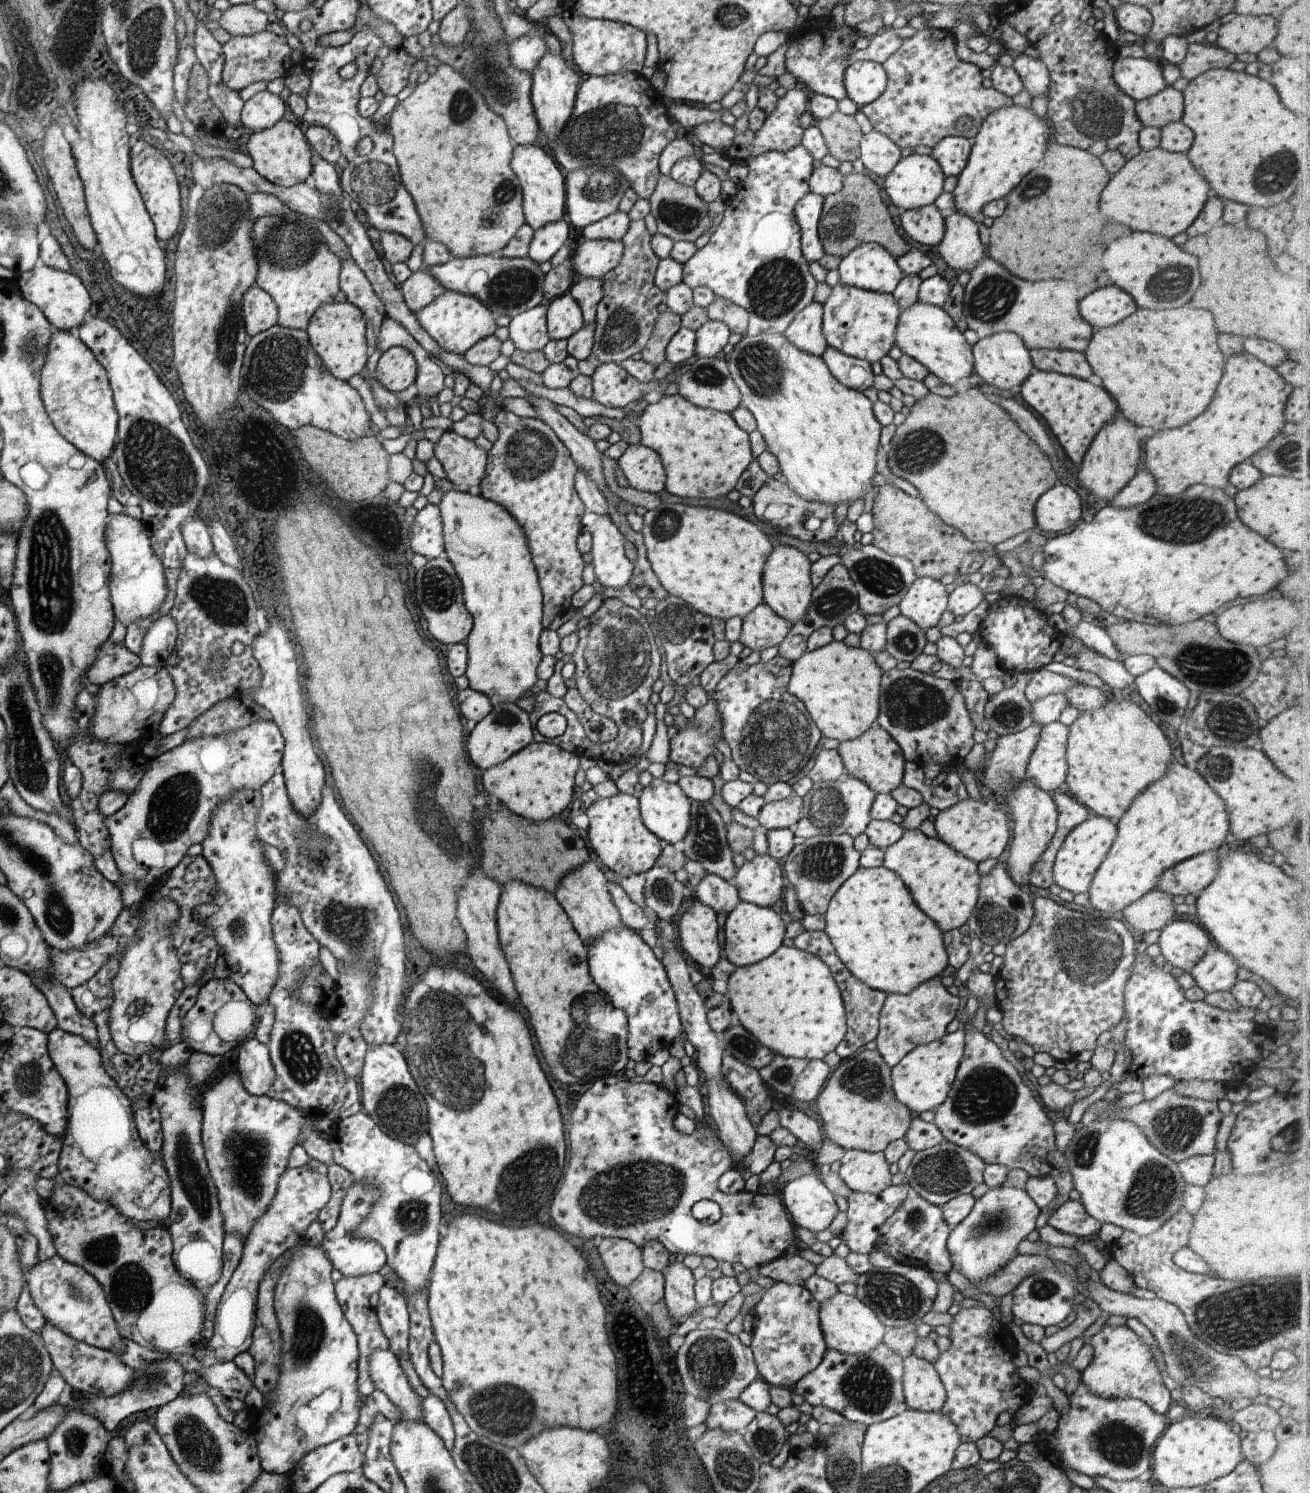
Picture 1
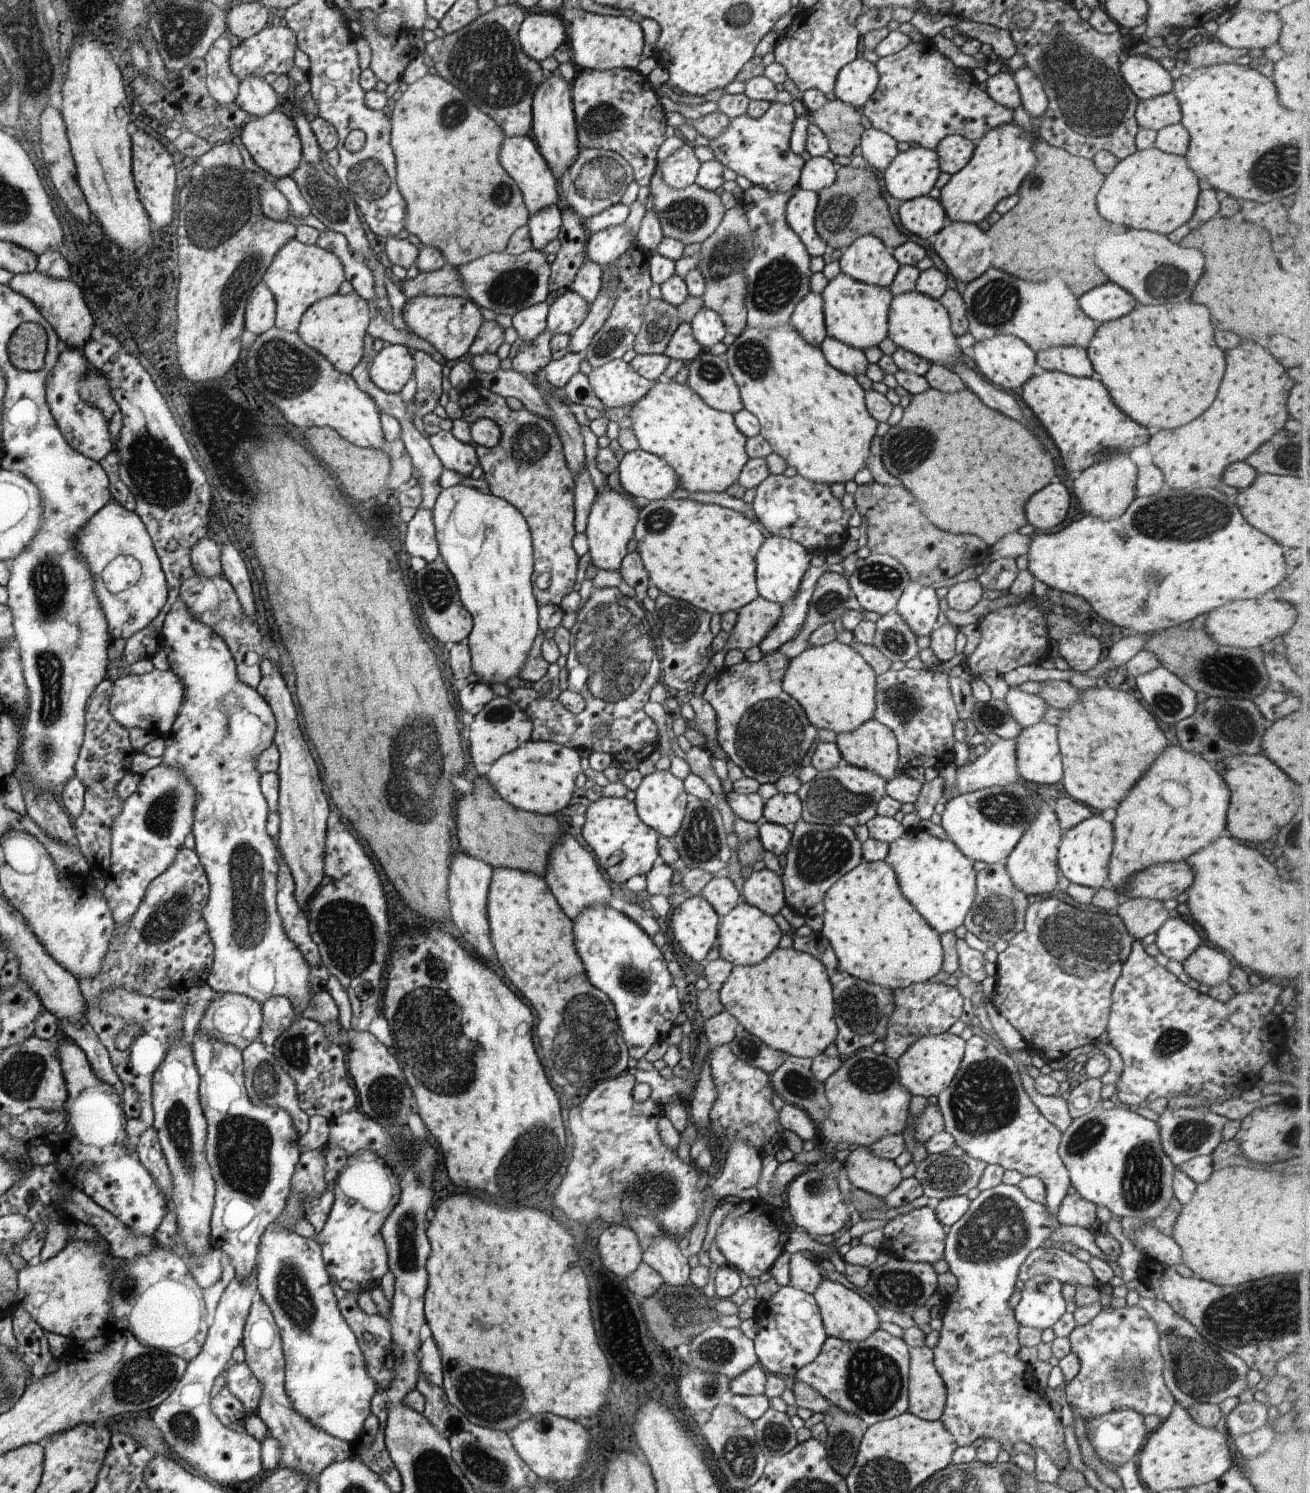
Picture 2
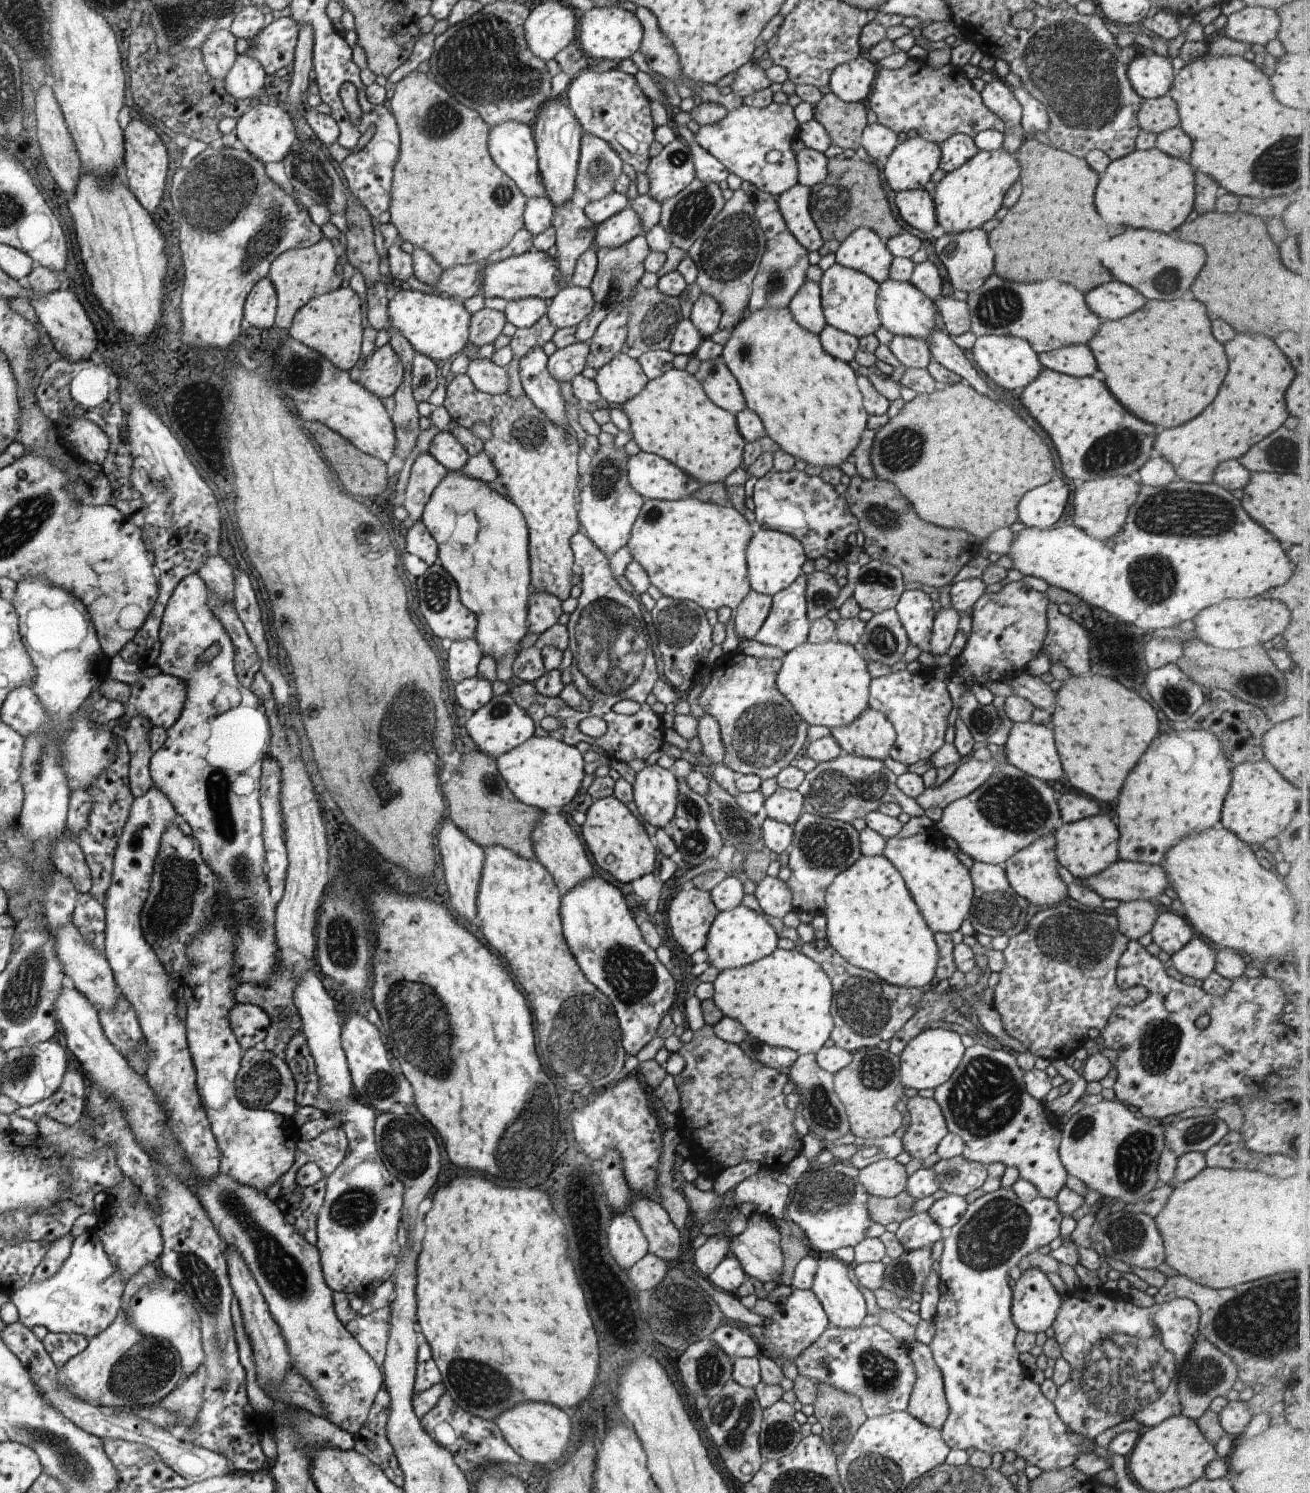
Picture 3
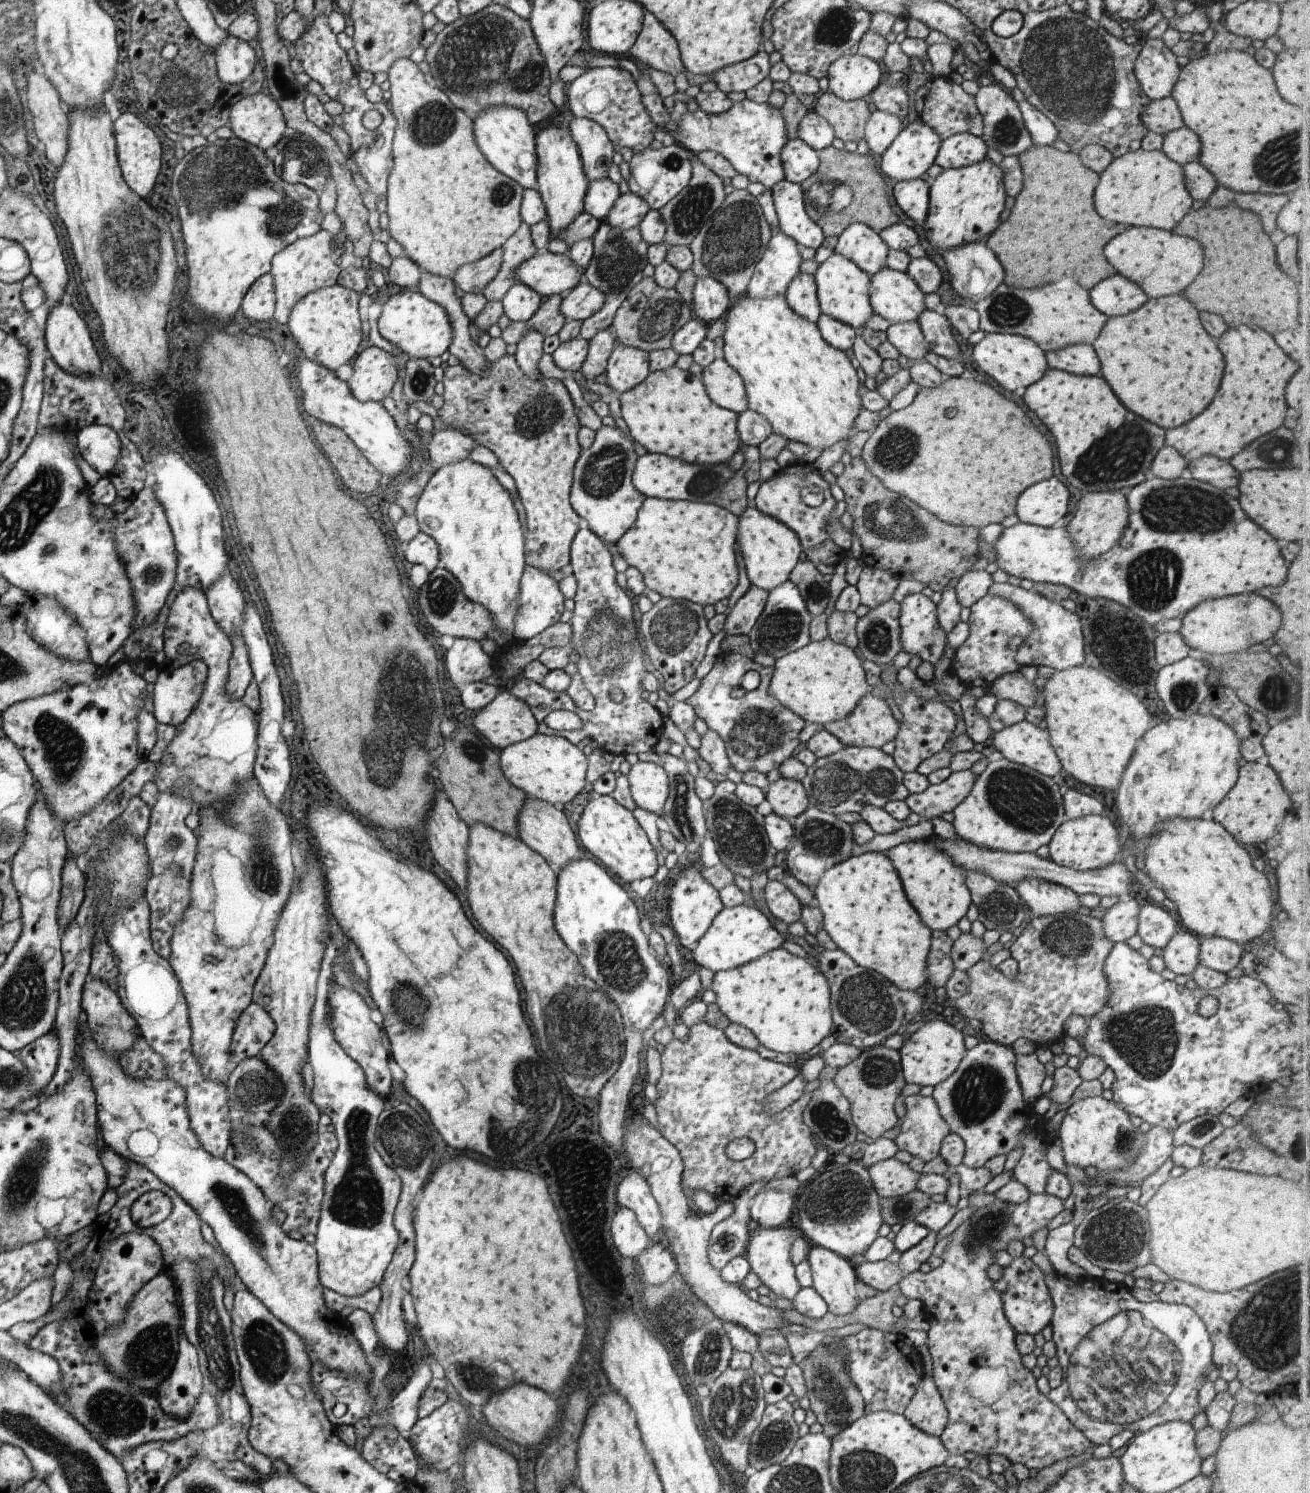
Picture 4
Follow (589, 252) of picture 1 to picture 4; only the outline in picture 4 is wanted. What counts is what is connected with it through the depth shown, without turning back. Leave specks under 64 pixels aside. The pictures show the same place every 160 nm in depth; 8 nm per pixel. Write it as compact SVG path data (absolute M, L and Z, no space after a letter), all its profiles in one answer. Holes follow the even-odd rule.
M631 191L626 192L614 202L614 207L604 222L618 230L632 230L632 228L639 227L640 222L650 210L648 204L640 196L632 194Z

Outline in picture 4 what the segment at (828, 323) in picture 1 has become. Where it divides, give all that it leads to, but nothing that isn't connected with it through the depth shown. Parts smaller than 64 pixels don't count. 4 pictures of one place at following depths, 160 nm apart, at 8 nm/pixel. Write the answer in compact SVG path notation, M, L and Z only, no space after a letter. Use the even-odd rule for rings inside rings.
M833 253L826 262L818 265L814 276L818 303L821 312L826 316L840 320L852 326L854 330L858 330L864 327L870 317L875 314L869 300L871 276L861 270L852 260Z

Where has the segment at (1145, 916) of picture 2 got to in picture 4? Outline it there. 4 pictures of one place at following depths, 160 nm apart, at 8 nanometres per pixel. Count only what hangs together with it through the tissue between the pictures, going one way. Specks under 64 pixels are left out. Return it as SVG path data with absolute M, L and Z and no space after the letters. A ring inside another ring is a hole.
M1123 898L1118 904L1108 908L1102 916L1102 930L1108 940L1114 943L1125 942L1138 932L1140 904L1137 898Z

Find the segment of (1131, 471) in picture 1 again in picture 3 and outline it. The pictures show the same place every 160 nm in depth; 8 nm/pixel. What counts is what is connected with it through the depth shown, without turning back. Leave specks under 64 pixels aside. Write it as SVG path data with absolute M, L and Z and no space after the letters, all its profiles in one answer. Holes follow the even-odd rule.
M1120 474L1106 479L1078 483L1074 490L1074 500L1072 500L1074 524L1098 540L1108 540L1108 538L1116 536L1124 526L1130 508L1138 498L1140 487L1132 476L1120 476Z

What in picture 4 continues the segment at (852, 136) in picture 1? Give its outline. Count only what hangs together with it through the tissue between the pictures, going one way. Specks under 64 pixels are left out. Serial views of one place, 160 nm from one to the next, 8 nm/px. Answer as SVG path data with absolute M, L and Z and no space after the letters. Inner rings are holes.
M827 91L818 96L812 109L832 126L836 138L858 143L865 138L866 122L871 116L868 107L867 98L844 101Z

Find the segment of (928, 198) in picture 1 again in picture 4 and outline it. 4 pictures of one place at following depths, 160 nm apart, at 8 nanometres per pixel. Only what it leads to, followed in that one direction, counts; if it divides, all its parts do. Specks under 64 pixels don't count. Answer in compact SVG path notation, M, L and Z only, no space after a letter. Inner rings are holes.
M912 117L882 154L881 171L894 182L920 179L935 164L941 142L930 126Z

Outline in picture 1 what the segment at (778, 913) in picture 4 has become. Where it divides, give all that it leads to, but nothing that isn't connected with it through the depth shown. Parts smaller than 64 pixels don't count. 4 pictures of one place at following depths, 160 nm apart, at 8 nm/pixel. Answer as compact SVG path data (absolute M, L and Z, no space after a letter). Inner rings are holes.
M769 854L756 855L736 872L736 888L741 901L770 907L782 898L784 876L780 865Z

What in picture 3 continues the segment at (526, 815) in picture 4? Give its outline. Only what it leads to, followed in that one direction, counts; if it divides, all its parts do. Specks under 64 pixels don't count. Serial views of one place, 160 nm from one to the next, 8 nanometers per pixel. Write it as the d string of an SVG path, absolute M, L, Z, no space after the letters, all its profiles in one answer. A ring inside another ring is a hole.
M558 811L545 812L542 818L538 818L534 830L532 830L532 847L536 860L550 872L560 896L566 896L570 890L574 890L576 884L588 880L594 876L594 868L586 855L582 840L576 836L562 814Z

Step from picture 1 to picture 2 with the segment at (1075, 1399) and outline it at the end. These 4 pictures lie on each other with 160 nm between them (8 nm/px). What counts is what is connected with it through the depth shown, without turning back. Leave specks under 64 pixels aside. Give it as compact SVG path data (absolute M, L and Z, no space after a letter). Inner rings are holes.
M1132 1408L1111 1409L1108 1413L1095 1414L1086 1423L1086 1438L1088 1439L1102 1463L1112 1466L1122 1466L1138 1458L1139 1452L1146 1446L1150 1432L1144 1422L1144 1414Z

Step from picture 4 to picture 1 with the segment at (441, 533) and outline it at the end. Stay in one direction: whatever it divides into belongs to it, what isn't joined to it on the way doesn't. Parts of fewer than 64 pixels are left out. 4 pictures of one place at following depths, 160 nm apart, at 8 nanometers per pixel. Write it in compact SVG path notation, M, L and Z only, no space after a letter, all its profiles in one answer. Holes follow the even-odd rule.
M452 489L444 493L439 508L444 518L444 555L453 563L463 586L466 608L473 616L473 627L465 640L469 656L465 675L469 687L485 694L493 705L514 703L538 680L536 669L544 656L539 647L539 636L544 630L543 594L527 534L501 504L482 495L474 496L468 491Z

